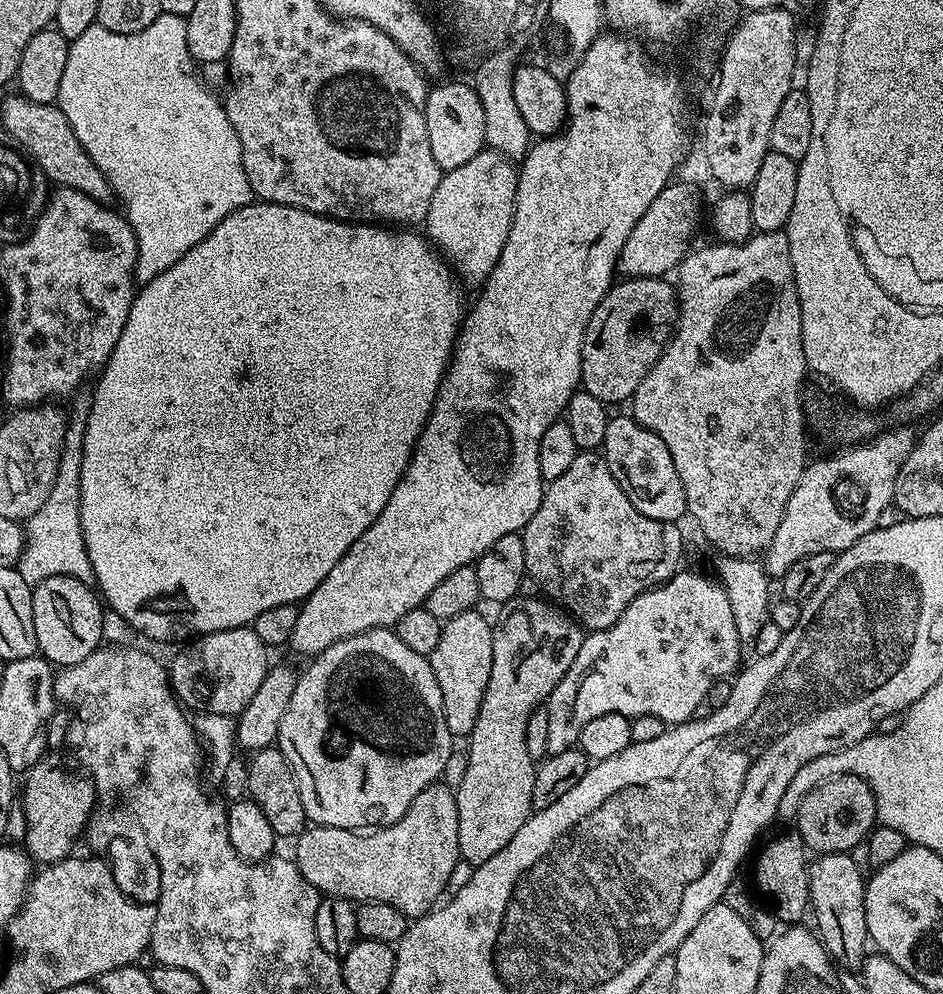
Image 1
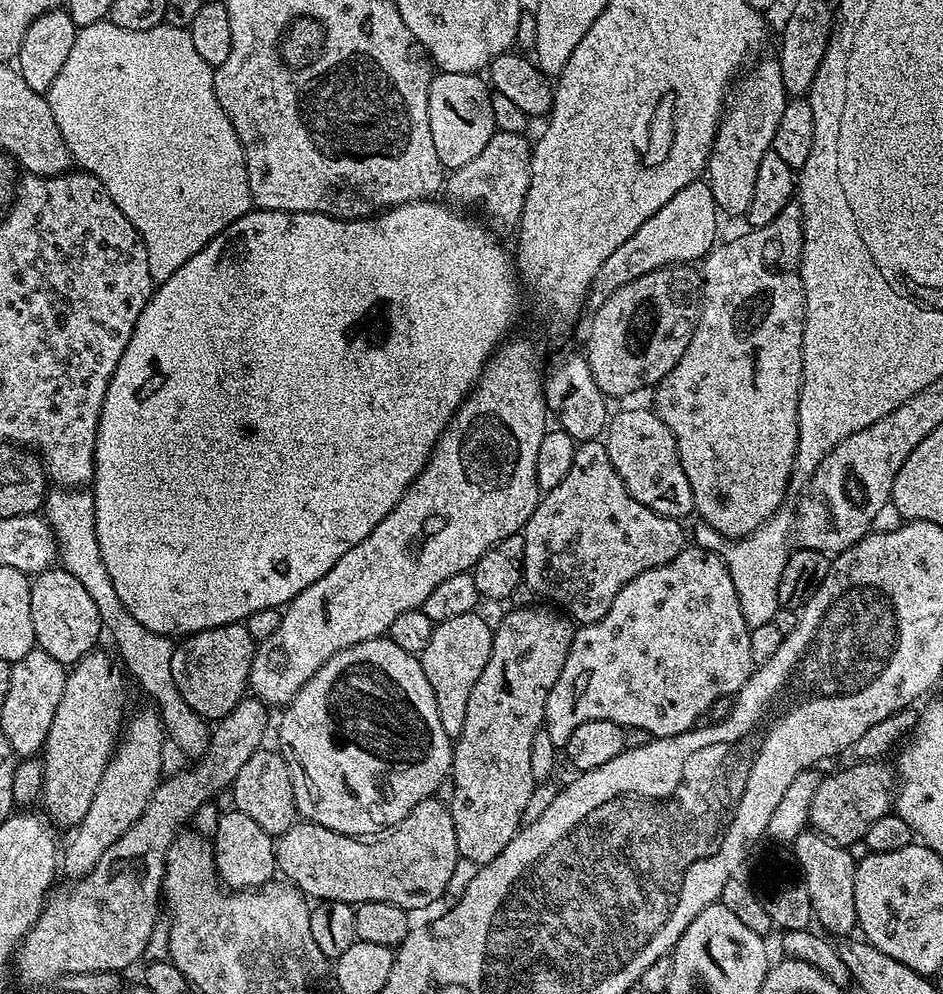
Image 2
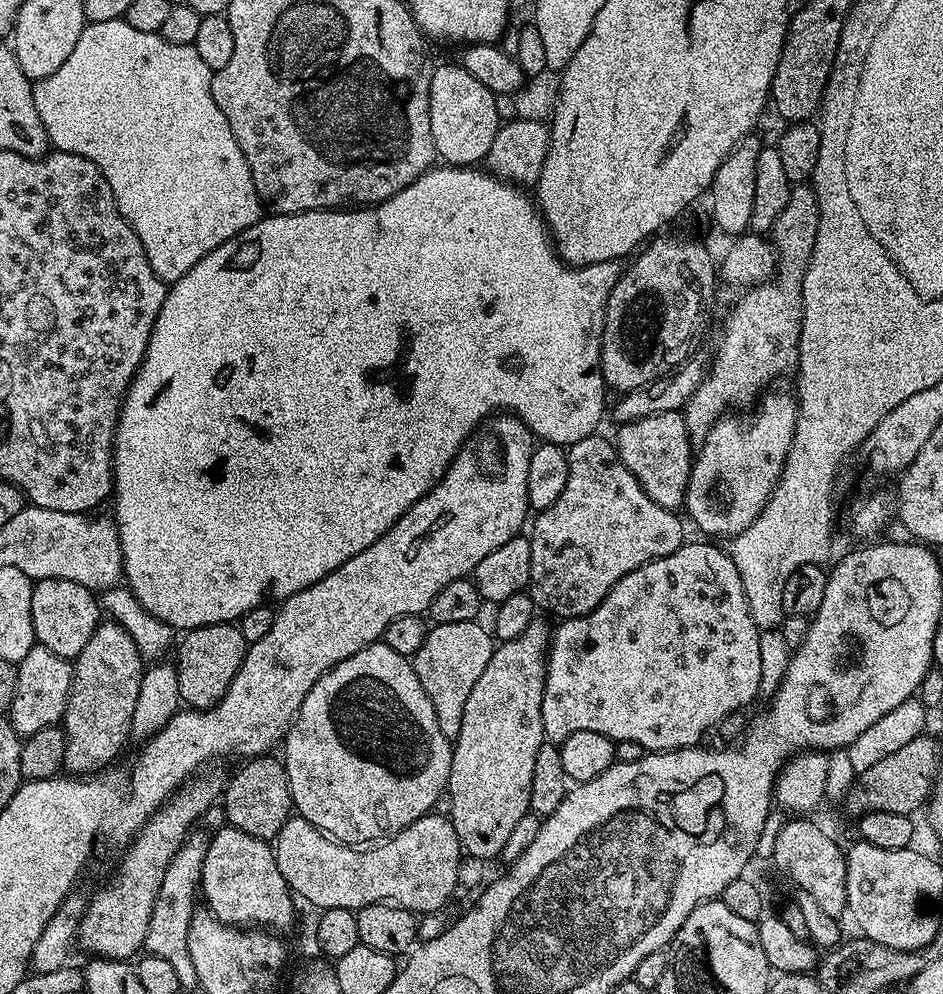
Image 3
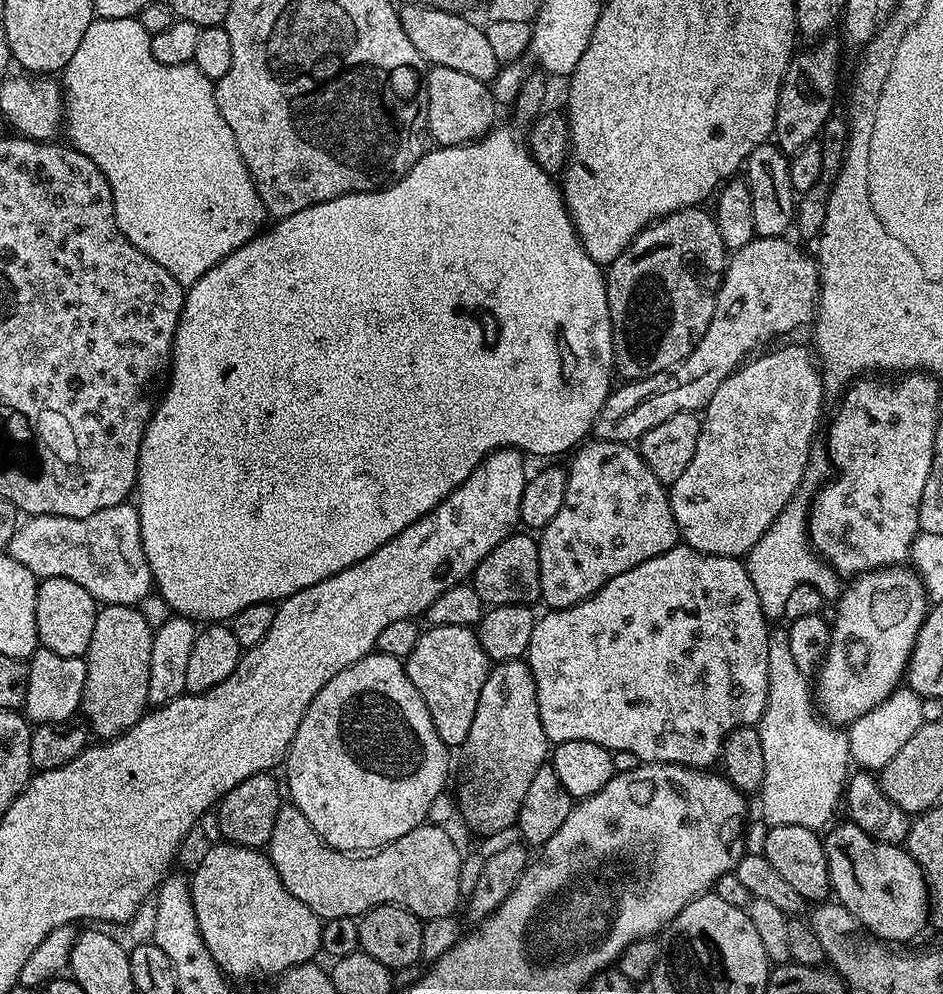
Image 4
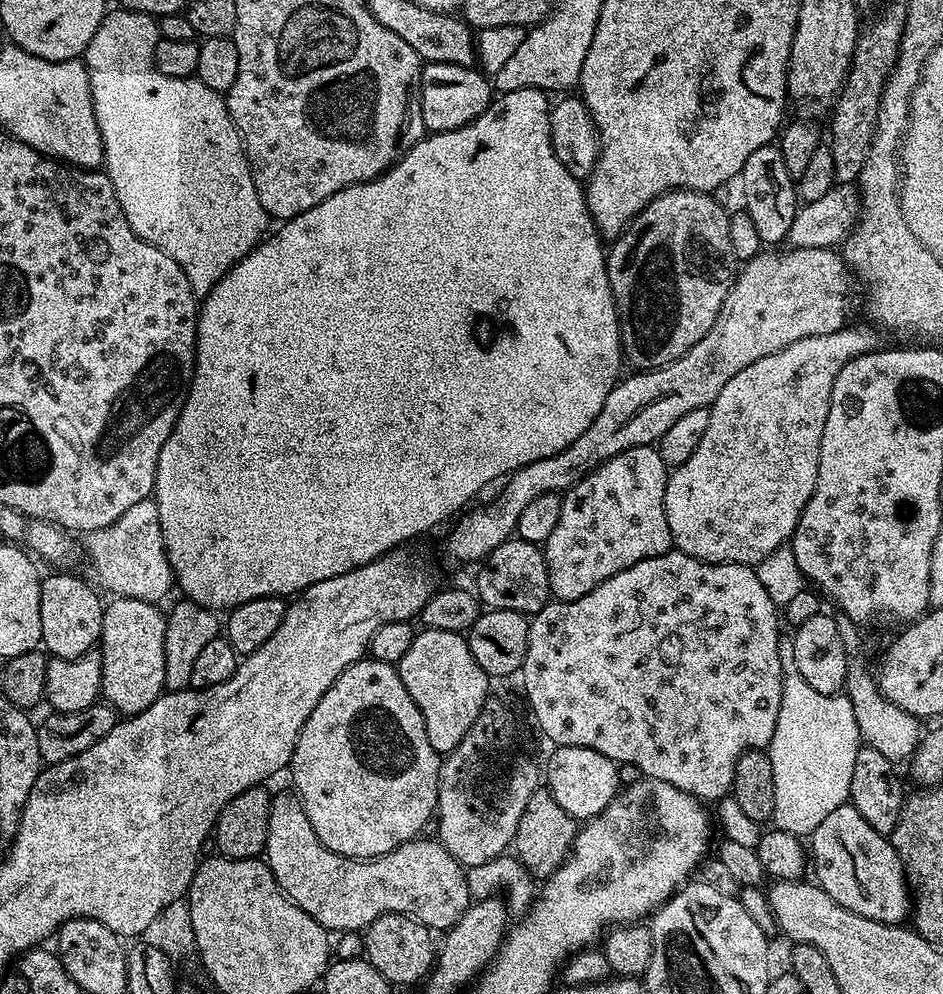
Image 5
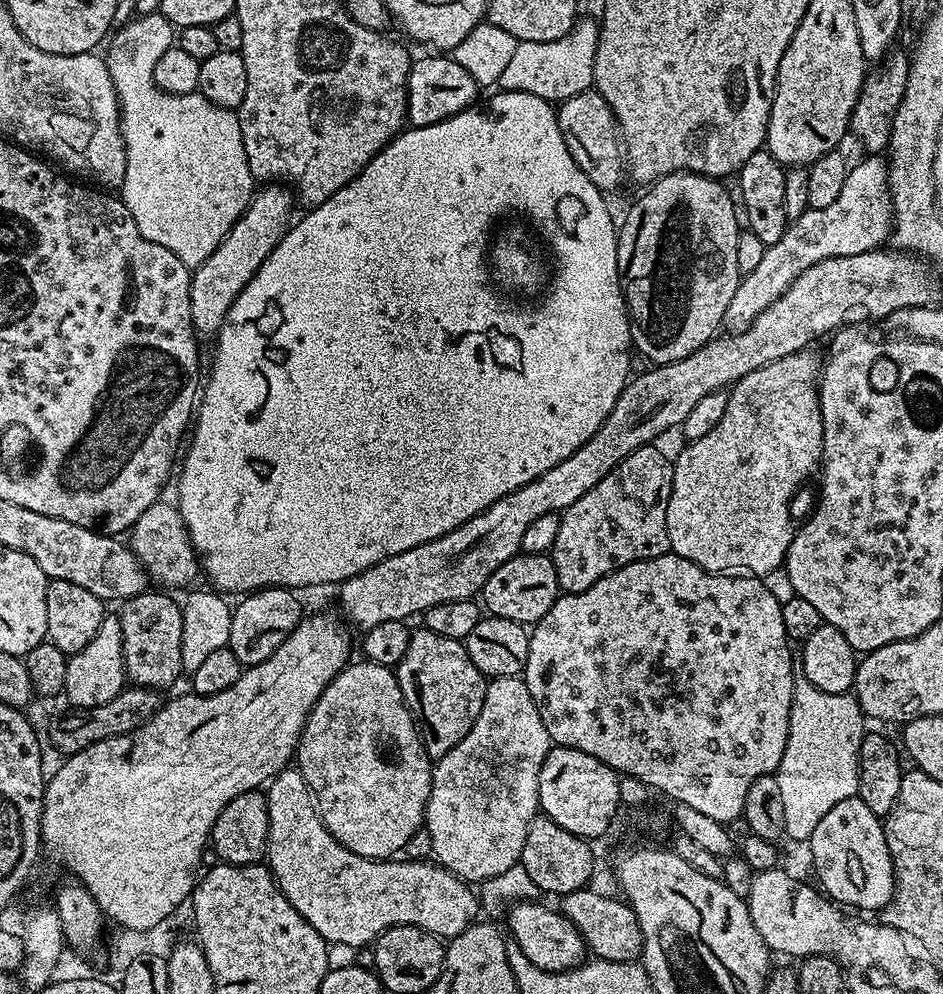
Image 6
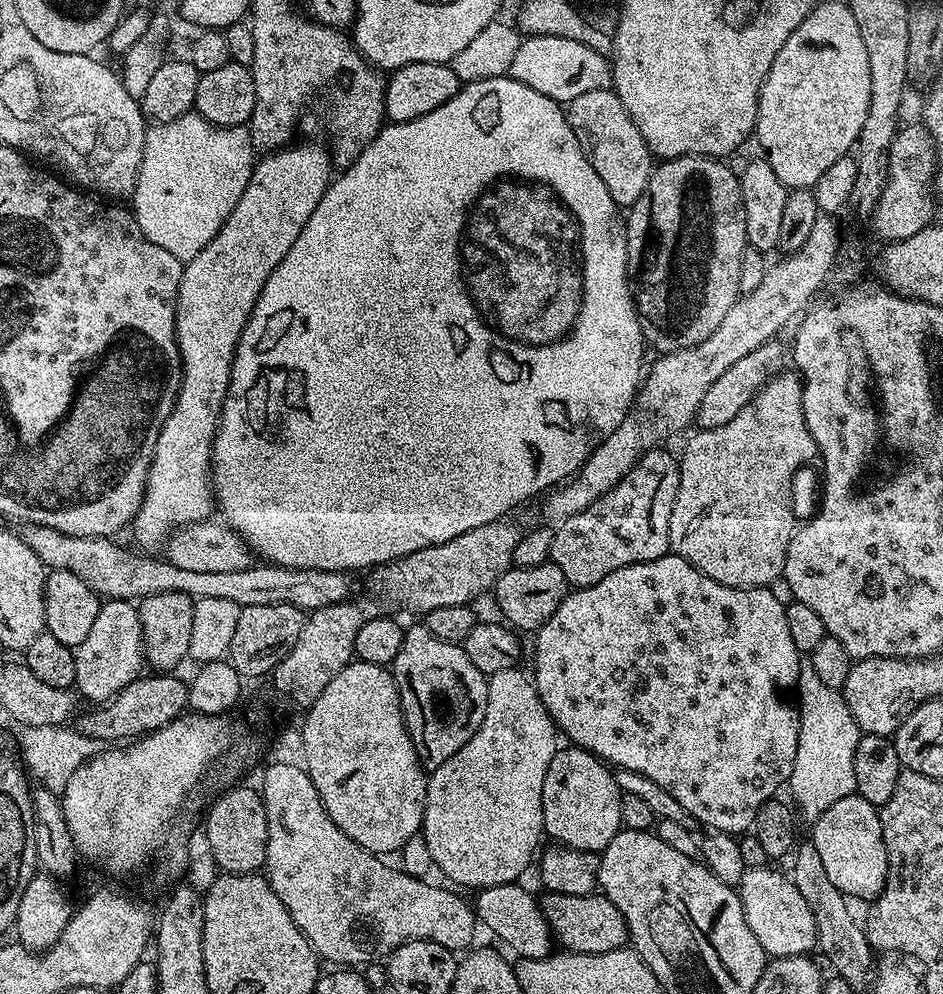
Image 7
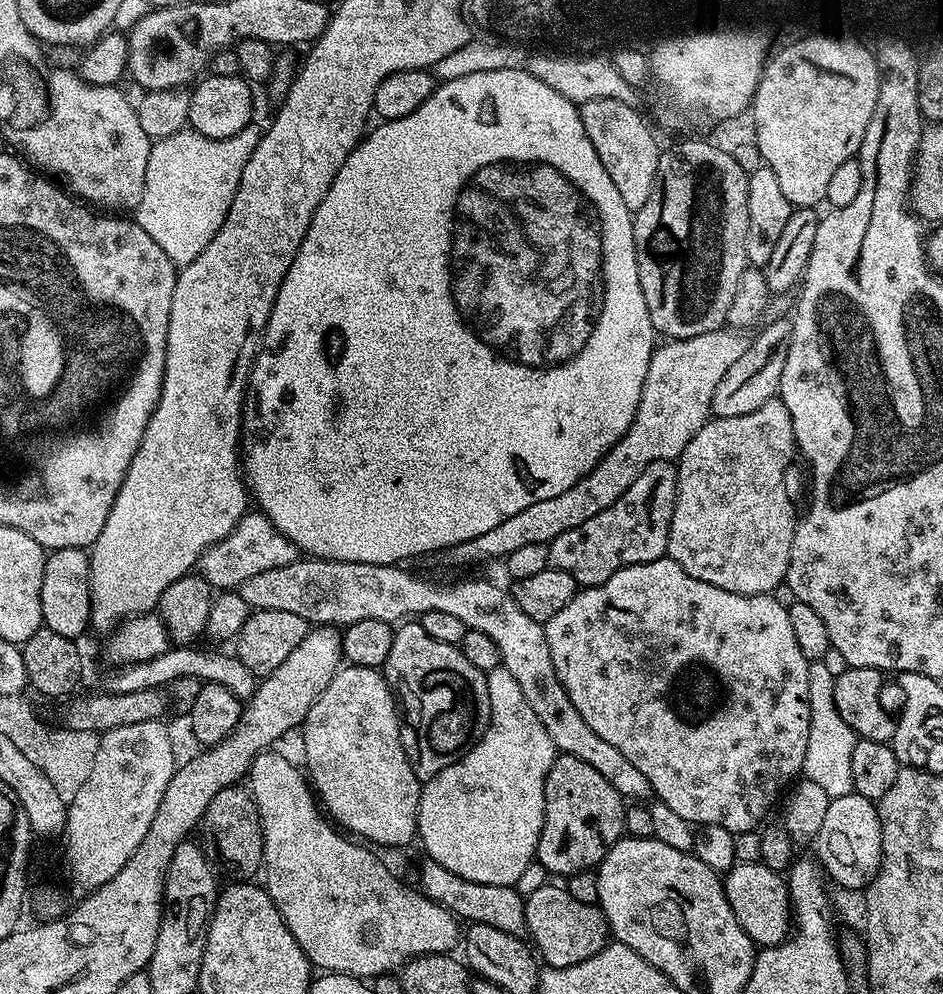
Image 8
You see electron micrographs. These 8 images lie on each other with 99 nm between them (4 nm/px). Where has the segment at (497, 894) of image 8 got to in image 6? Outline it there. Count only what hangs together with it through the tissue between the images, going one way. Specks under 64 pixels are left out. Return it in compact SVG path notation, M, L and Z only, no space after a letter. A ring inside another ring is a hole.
M521 902L513 903L507 909L508 914L508 932L511 943L518 946L518 950L522 950L522 954L526 954L526 958L530 958L530 962L534 962L534 966L538 966L538 970L543 972L568 972L571 968L578 968L586 960L586 945L582 934L574 926L574 922L570 922L564 917L564 913L555 907L547 908L541 902Z

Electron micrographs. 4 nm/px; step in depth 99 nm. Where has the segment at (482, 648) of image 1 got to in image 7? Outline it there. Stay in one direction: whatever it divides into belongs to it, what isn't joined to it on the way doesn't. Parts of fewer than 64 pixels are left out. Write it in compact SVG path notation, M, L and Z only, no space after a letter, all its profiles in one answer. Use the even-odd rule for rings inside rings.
M420 622L413 628L405 627L402 650L398 650L398 658L394 658L390 671L398 686L404 725L414 742L421 766L426 770L442 766L442 762L458 754L458 750L474 738L478 726L482 726L488 677L470 662L461 645L434 638Z

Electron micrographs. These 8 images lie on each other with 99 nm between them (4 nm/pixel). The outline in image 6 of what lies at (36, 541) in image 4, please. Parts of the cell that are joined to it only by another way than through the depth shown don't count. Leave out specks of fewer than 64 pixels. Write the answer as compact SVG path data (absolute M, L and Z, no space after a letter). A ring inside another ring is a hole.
M157 502L151 504L138 522L130 529L130 547L140 563L143 564L145 572L153 581L161 580L163 587L168 590L180 588L195 578L196 572L201 571L202 564L198 559L198 553L192 547L192 540L188 536L188 527L182 522L179 507L175 503Z

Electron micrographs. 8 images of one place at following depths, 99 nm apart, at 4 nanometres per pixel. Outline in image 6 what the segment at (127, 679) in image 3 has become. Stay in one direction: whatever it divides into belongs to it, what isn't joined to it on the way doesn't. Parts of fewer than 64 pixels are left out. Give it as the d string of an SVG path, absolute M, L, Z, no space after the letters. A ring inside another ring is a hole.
M149 590L119 605L124 675L137 688L165 690L182 676L182 607L175 595Z

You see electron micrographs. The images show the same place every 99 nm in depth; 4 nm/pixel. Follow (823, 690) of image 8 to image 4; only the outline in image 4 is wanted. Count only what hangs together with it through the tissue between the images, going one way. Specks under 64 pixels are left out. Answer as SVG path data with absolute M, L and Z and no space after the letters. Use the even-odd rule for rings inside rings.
M773 627L769 631L766 651L770 669L768 693L766 710L758 725L766 761L764 784L758 793L760 812L764 815L761 817L769 826L806 826L820 830L842 804L850 775L848 734L818 711L809 677L798 670L790 654L787 627Z

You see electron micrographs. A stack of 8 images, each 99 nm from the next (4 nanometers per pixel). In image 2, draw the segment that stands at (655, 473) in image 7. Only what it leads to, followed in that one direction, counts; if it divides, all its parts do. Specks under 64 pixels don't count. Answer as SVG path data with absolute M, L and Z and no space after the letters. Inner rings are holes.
M599 439L577 443L574 463L571 464L566 478L562 478L562 482L558 482L558 486L554 486L554 490L541 495L534 514L530 514L530 518L524 523L522 529L524 537L523 583L528 584L530 590L536 593L537 597L544 599L545 596L548 599L545 601L551 602L557 609L567 613L577 625L593 624L594 622L598 622L598 618L602 618L602 614L606 614L606 610L610 610L610 605L614 603L618 590L622 590L622 586L626 586L626 582L638 578L638 574L642 574L646 570L654 570L658 566L670 562L679 552L684 551L686 541L684 541L684 532L680 527L682 527L681 521L671 520L668 516L663 516L646 506L642 506L642 502L638 502L628 493L626 486L622 482L622 478L618 478L618 470L614 470L614 466L610 462L610 454L606 454L606 446Z

